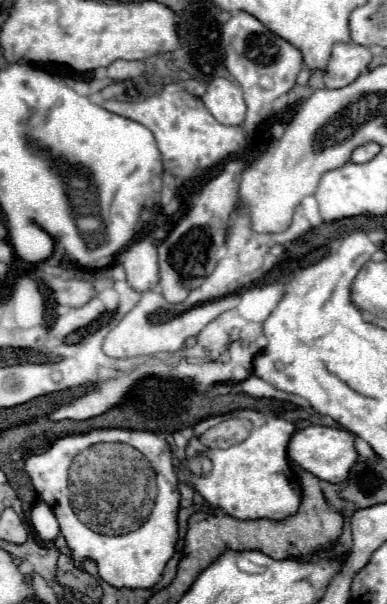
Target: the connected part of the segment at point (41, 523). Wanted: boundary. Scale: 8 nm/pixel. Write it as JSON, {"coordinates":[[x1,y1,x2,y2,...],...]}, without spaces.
{"coordinates":[[38,500,32,508,32,526,38,532,38,536,42,540,54,540,56,534,60,532,58,520,54,516,54,512,48,508,48,504,44,504,44,500]]}

